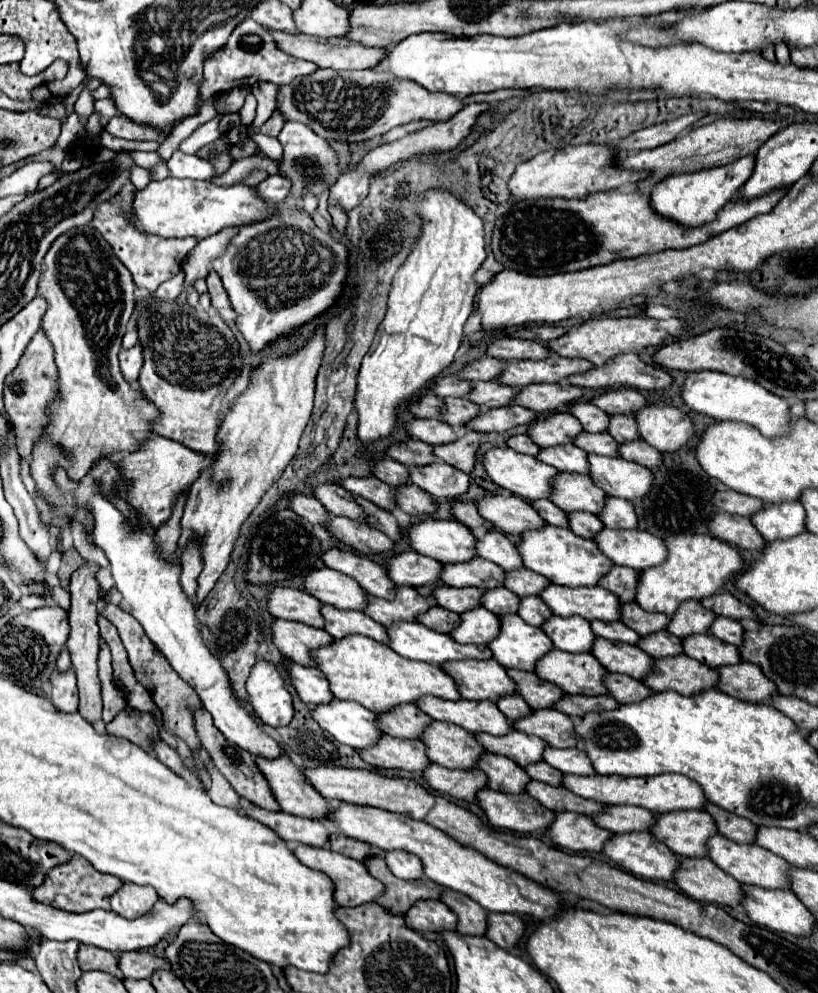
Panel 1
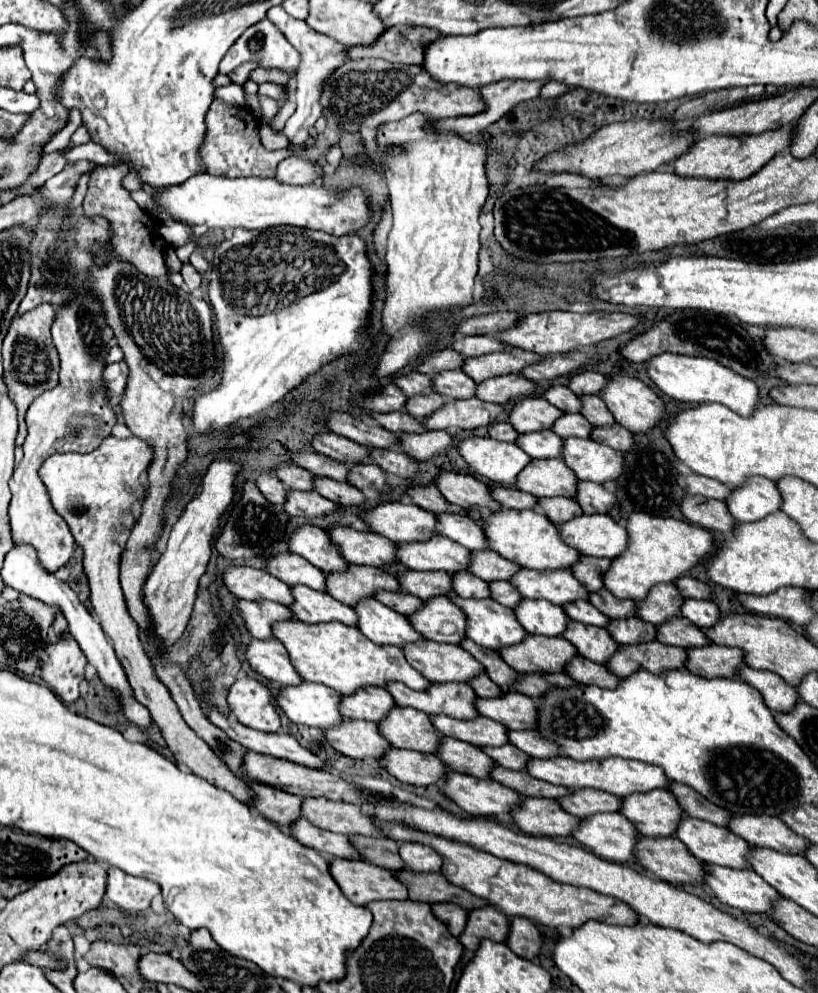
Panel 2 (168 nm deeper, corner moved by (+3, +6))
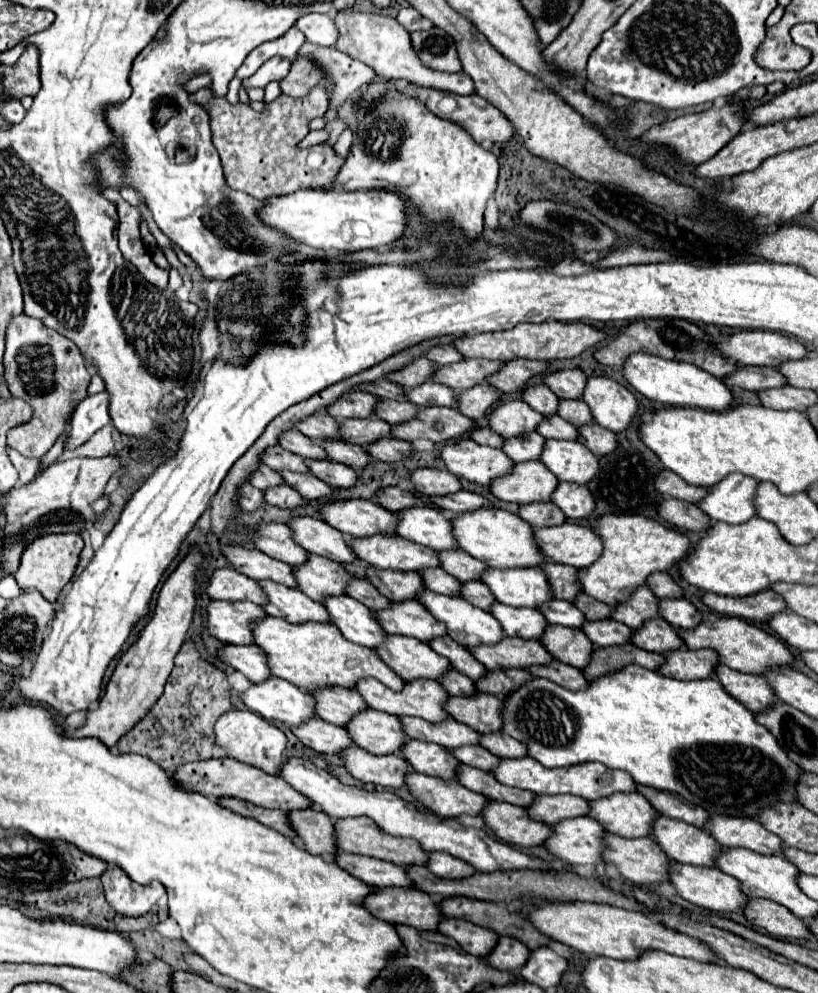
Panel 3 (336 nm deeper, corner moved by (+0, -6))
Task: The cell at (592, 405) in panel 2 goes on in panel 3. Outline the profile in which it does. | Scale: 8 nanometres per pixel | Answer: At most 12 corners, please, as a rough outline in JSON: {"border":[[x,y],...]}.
{"border":[[562,400],[558,416],[576,428],[594,422],[582,400]]}

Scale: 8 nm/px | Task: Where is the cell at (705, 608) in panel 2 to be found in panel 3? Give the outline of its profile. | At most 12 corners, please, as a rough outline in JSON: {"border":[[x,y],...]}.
{"border":[[686,598],[660,600],[660,616],[678,630],[702,622]]}

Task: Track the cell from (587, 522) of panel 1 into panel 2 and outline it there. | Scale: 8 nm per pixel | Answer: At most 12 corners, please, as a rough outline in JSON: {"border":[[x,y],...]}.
{"border":[[539,498],[557,526],[583,514],[573,498]]}

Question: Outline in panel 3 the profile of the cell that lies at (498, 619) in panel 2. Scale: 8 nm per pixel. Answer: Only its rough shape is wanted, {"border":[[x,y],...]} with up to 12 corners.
{"border":[[422,592],[448,636],[472,648],[504,640],[500,622],[464,598]]}

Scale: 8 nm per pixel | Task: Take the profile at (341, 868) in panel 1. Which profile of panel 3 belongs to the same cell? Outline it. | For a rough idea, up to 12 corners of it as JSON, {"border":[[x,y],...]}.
{"border":[[372,888],[362,904],[380,920],[436,930],[434,898],[416,888]]}

